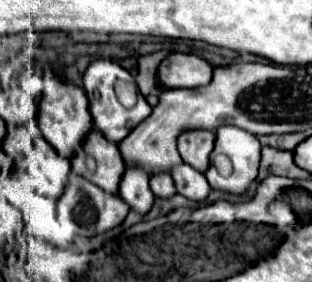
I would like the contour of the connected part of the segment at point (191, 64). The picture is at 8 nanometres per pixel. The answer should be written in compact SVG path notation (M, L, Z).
M169 54L157 68L157 94L173 86L205 86L211 72L211 64L195 54Z

